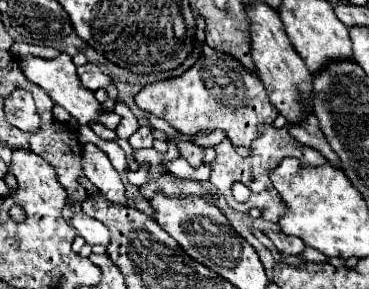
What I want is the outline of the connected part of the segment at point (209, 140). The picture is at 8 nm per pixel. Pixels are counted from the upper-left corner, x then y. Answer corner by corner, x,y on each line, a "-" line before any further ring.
216,131
216,133
208,133
208,135
196,135
194,139
190,139
190,141
194,141
196,145
204,145
204,147
214,147
216,143
220,143
224,139
224,135
220,133
220,131

